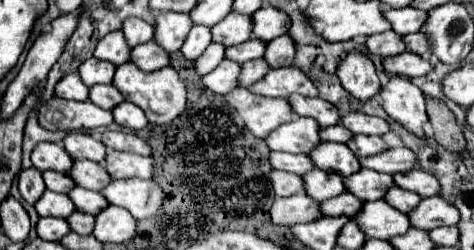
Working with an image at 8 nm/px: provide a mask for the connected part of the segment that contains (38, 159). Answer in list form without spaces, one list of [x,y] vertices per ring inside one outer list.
[[[40,143],[32,151],[32,165],[38,171],[62,171],[68,173],[72,167],[72,157],[66,153],[64,147],[58,147],[54,143]]]

